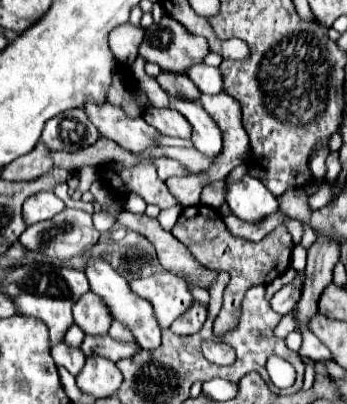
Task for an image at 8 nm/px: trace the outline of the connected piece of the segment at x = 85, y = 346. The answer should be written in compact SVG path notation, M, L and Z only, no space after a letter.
M109 334L105 336L85 336L81 344L81 352L85 356L91 354L105 357L113 362L134 356L141 348L137 344L123 344L113 340Z

